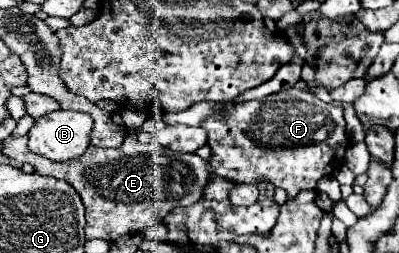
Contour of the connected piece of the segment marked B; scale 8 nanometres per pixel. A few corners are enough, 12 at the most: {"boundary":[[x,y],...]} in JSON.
{"boundary":[[57,110],[37,118],[29,150],[61,162],[89,146],[93,118]]}

